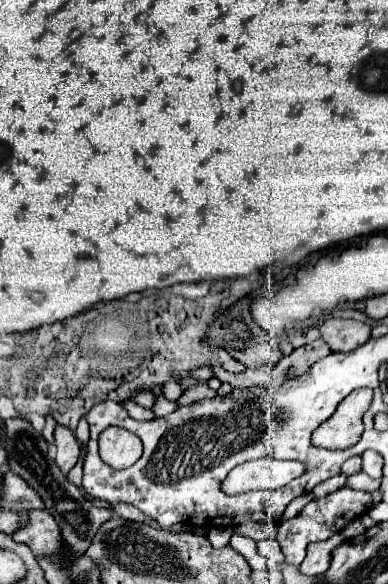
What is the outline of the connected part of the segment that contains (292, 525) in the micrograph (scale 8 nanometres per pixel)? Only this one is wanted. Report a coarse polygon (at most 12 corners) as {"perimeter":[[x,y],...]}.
{"perimeter":[[348,486],[310,500],[278,524],[288,564],[310,542],[328,540],[372,508],[372,494]]}

